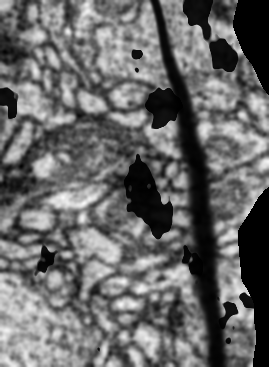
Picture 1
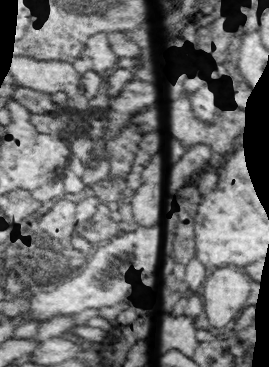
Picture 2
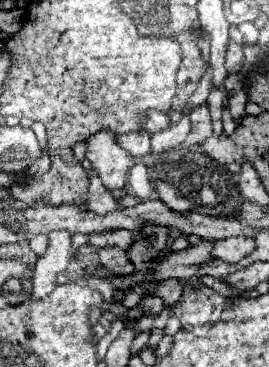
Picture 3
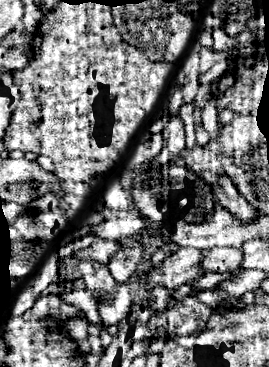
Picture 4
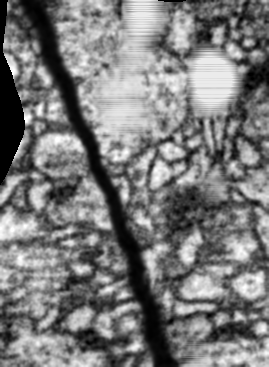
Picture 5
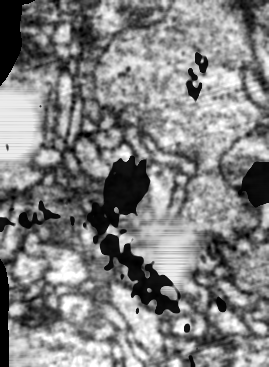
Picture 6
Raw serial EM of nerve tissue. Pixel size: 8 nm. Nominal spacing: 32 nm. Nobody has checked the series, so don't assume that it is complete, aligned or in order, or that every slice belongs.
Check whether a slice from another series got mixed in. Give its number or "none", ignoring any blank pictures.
2

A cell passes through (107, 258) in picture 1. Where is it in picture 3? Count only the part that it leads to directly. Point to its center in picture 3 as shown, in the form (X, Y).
(175, 266)

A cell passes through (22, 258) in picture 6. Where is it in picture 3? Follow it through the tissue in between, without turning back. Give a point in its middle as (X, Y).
(234, 250)

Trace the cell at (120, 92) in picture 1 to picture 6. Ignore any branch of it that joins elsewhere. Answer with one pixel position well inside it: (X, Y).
(109, 140)

